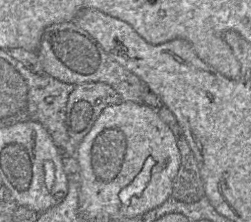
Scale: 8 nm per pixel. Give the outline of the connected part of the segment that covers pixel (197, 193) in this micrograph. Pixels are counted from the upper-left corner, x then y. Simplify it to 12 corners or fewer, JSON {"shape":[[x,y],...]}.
{"shape":[[175,115],[160,118],[174,133],[180,167],[172,197],[184,203],[205,196],[200,170]]}

